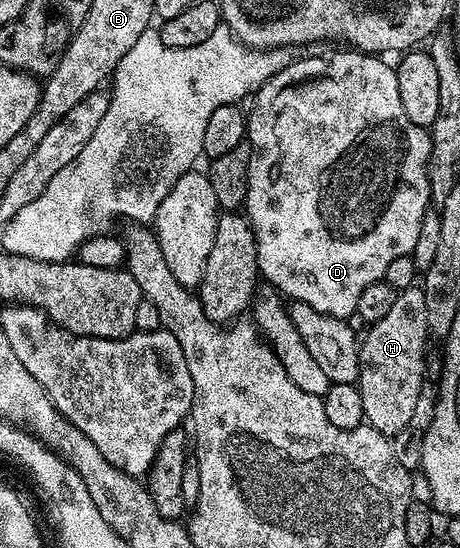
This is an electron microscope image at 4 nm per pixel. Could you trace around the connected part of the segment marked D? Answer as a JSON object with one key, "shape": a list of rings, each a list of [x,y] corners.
{"shape":[[[338,49],[327,59],[295,58],[257,91],[252,99],[254,108],[248,111],[246,134],[252,145],[252,161],[248,165],[244,214],[256,237],[259,276],[265,281],[267,279],[270,282],[267,284],[287,300],[312,305],[312,309],[337,319],[349,320],[357,312],[360,293],[364,293],[368,285],[385,280],[391,261],[396,261],[396,257],[410,256],[416,245],[416,236],[420,233],[420,221],[424,221],[426,212],[432,207],[428,185],[430,133],[427,128],[417,127],[408,121],[408,113],[404,113],[404,104],[400,102],[397,70],[386,62],[385,58],[353,49]]]}

